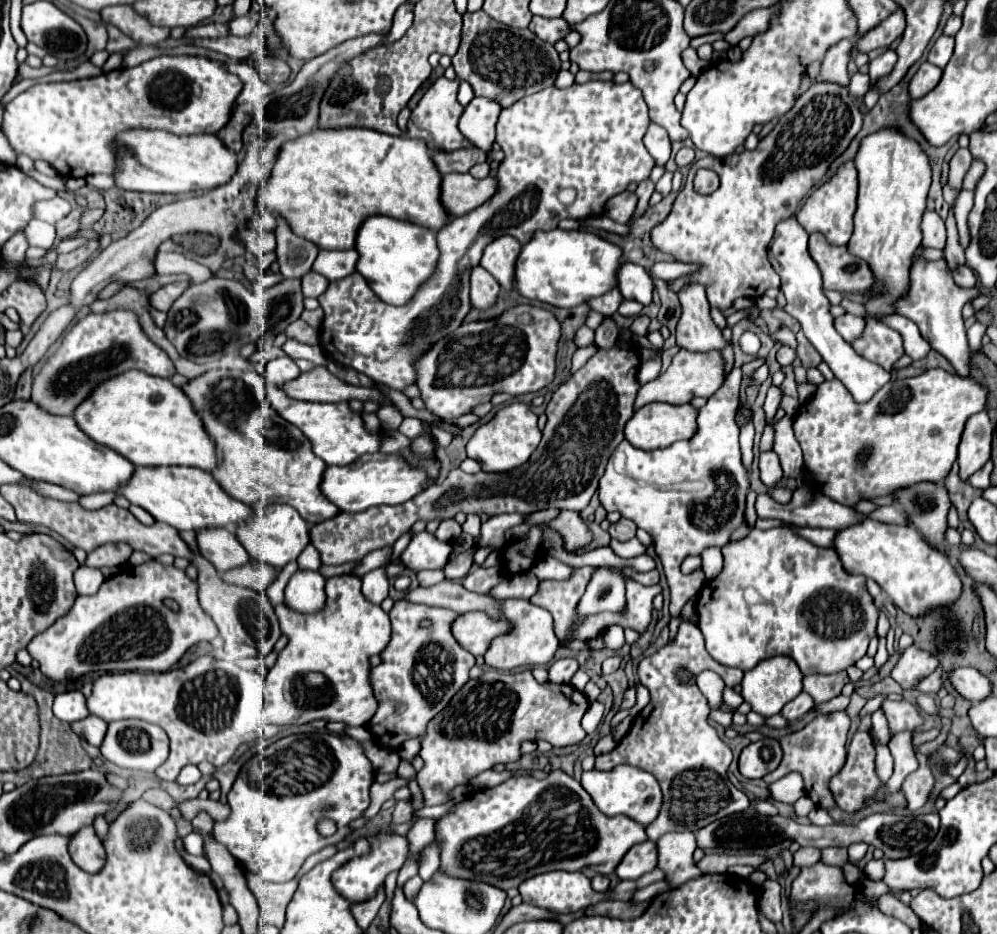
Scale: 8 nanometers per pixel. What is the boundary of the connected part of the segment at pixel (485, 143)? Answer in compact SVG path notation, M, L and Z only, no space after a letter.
M474 97L460 119L460 129L482 151L488 151L496 139L496 123L502 107L486 97Z

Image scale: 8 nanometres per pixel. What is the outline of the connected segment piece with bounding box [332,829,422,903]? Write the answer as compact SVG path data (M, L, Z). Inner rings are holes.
M380 829L376 833L368 833L364 835L370 843L370 851L366 855L360 855L360 857L352 857L350 861L346 861L342 867L338 867L332 875L332 885L334 889L348 901L352 903L364 903L364 901L370 901L378 889L384 885L384 879L394 873L394 871L400 871L404 867L404 863L412 857L416 861L416 865L422 863L422 851L420 853L412 853L410 851L410 841L406 835L400 835L400 833L390 833L386 829Z

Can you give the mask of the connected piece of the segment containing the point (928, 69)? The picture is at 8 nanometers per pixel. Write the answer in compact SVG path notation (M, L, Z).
M922 63L918 73L912 77L910 81L910 97L912 99L922 99L924 95L928 95L942 77L942 69L932 65L932 63Z

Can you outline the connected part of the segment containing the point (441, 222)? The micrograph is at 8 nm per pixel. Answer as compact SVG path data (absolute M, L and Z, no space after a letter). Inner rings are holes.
M314 129L310 135L302 135L302 139L282 145L266 185L258 191L258 209L268 207L270 211L282 215L296 235L316 243L320 249L346 251L354 249L360 225L374 215L388 215L400 221L418 223L432 231L446 227L452 217L440 197L442 173L432 163L432 155L424 139L408 139L404 135L392 137L372 129Z

